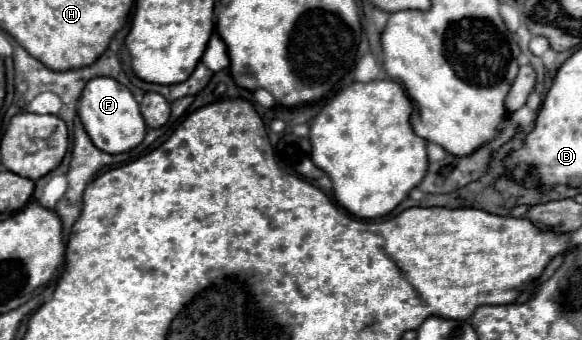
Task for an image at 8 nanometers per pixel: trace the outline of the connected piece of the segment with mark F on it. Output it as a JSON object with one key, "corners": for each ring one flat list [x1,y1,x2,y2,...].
{"corners":[[94,77,94,81,86,83,86,89,82,91,80,103,78,103,78,117,92,139,92,143,110,155,126,153,142,143,146,135,146,123,140,115,140,107,134,99,134,95,116,79,110,77]]}

